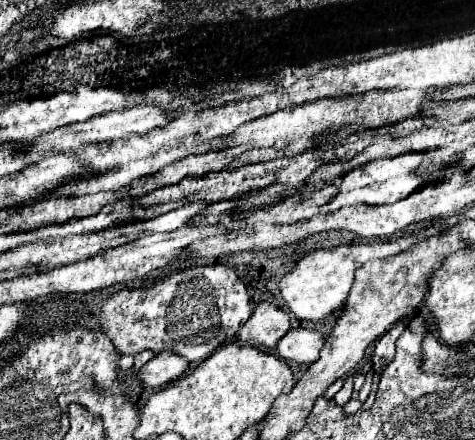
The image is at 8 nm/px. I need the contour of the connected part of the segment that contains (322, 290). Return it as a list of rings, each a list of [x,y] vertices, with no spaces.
[[[434,227],[420,231],[418,235],[410,235],[410,237],[402,237],[398,239],[394,245],[384,245],[384,241],[378,241],[374,245],[362,245],[362,243],[350,243],[350,245],[340,245],[332,251],[312,251],[308,255],[304,255],[300,261],[296,261],[296,265],[282,277],[280,281],[280,293],[282,299],[286,303],[286,307],[304,321],[318,321],[324,319],[328,315],[332,315],[334,311],[338,311],[342,307],[342,303],[348,297],[348,291],[354,283],[354,271],[358,267],[362,267],[366,261],[372,259],[382,259],[394,253],[400,253],[408,247],[412,247],[416,241],[430,237],[434,233]]]

